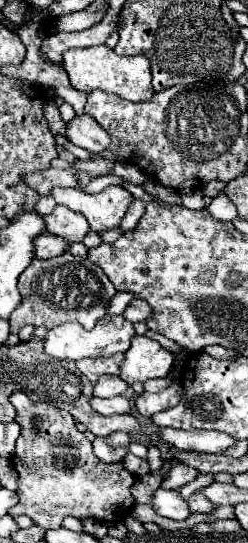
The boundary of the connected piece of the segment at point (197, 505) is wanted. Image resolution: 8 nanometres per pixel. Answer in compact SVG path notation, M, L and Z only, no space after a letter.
M192 494L190 496L190 500L188 500L188 504L190 504L190 512L192 514L212 514L214 510L216 510L216 504L212 504L204 494Z

